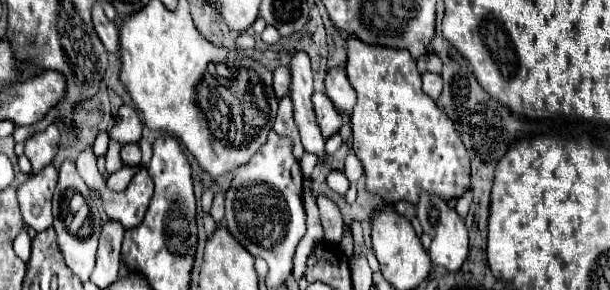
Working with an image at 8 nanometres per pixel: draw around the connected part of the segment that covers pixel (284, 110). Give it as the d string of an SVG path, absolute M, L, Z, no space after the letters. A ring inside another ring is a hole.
M283 96L277 102L277 118L275 118L273 130L279 136L289 138L293 142L293 156L295 156L295 160L301 160L305 154L305 148L301 146L301 138L299 138L295 122L293 122L293 104L291 104L289 96Z

